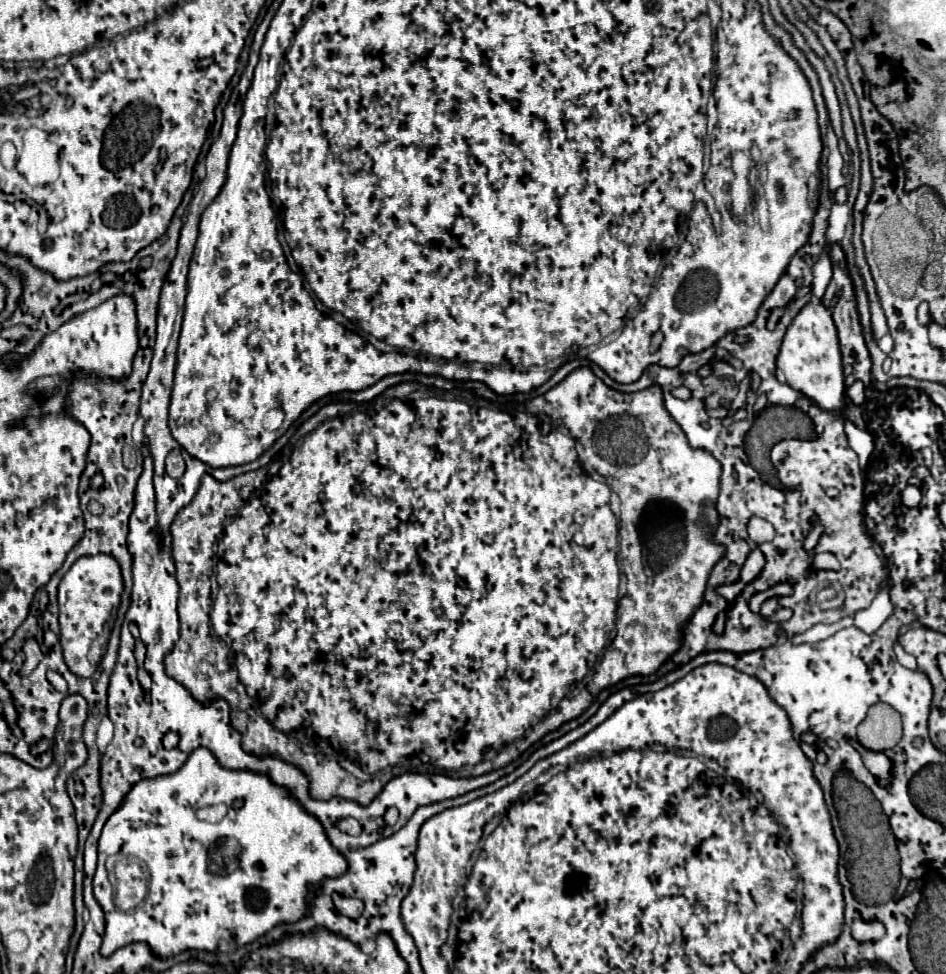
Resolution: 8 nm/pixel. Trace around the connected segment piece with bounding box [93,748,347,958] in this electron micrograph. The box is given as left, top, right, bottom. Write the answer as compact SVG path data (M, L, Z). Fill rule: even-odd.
M197 748L175 774L137 782L129 796L125 796L123 806L107 820L103 828L99 838L99 864L93 878L93 892L103 906L107 920L101 954L109 956L117 948L137 940L145 940L151 946L151 952L163 958L191 948L217 950L221 938L233 942L235 946L249 944L277 926L277 922L297 922L301 916L305 916L305 900L309 900L313 884L325 876L341 876L345 868L345 858L329 844L329 840L325 840L321 824L317 824L317 820L313 820L313 816L309 816L297 804L297 800L287 794L287 790L271 784L267 776L245 770L227 770L217 764L215 756L207 748ZM213 804L227 804L229 808L227 816L219 824L207 824L195 816L197 808ZM221 838L233 838L241 848L237 868L225 874L209 870L209 848L201 844L215 844ZM119 852L143 860L151 872L149 892L145 900L131 912L121 912L115 906L113 888L107 878L105 860L107 856Z

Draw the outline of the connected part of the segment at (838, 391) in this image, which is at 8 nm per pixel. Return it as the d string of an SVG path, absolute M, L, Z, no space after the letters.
M810 302L804 306L788 327L776 362L777 379L793 386L795 390L809 396L825 410L841 410L845 406L845 384L843 366L839 352L839 338L829 316L829 310L821 302Z

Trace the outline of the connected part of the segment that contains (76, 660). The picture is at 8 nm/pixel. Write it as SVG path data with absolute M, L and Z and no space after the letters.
M109 554L79 558L59 584L60 643L63 646L65 664L81 678L91 676L97 666L87 660L91 642L103 630L105 622L115 614L123 594L123 576L119 562Z

